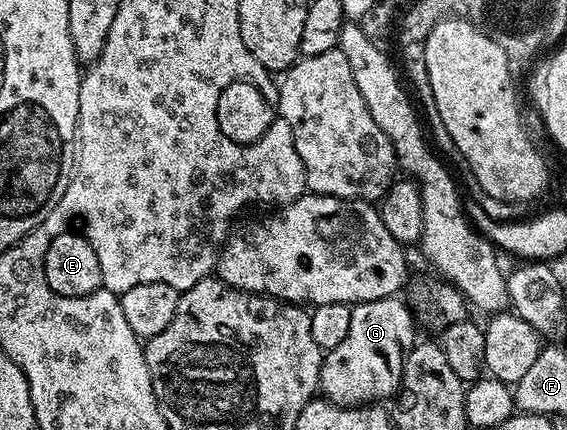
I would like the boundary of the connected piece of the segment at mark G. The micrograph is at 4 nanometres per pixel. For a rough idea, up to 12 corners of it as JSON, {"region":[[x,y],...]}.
{"region":[[401,298],[350,307],[318,385],[337,407],[402,385],[416,320]]}

